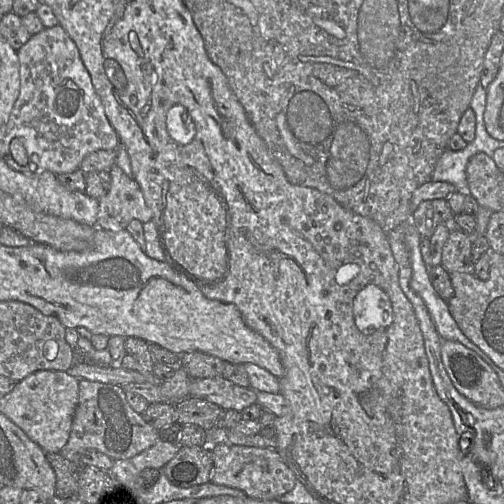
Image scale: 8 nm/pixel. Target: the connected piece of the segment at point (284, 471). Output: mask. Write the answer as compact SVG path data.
M216 444L209 447L214 461L211 480L214 484L235 488L249 498L266 501L278 500L295 485L295 473L275 449L232 444Z

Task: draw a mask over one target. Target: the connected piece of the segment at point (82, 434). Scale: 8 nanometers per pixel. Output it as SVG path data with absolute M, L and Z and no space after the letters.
M80 380L79 401L73 416L70 437L60 453L74 463L79 463L81 455L91 450L104 453L114 461L130 460L159 440L159 431L129 405L123 386Z

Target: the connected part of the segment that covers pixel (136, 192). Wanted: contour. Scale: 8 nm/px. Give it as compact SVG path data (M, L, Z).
M117 164L109 170L109 174L109 191L98 199L97 228L121 231L133 219L143 224L152 220L153 213L147 206L137 181L127 176Z

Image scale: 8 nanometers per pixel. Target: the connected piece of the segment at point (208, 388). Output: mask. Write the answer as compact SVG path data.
M225 377L192 379L189 396L217 404L223 410L239 412L257 402L257 391L236 385Z

